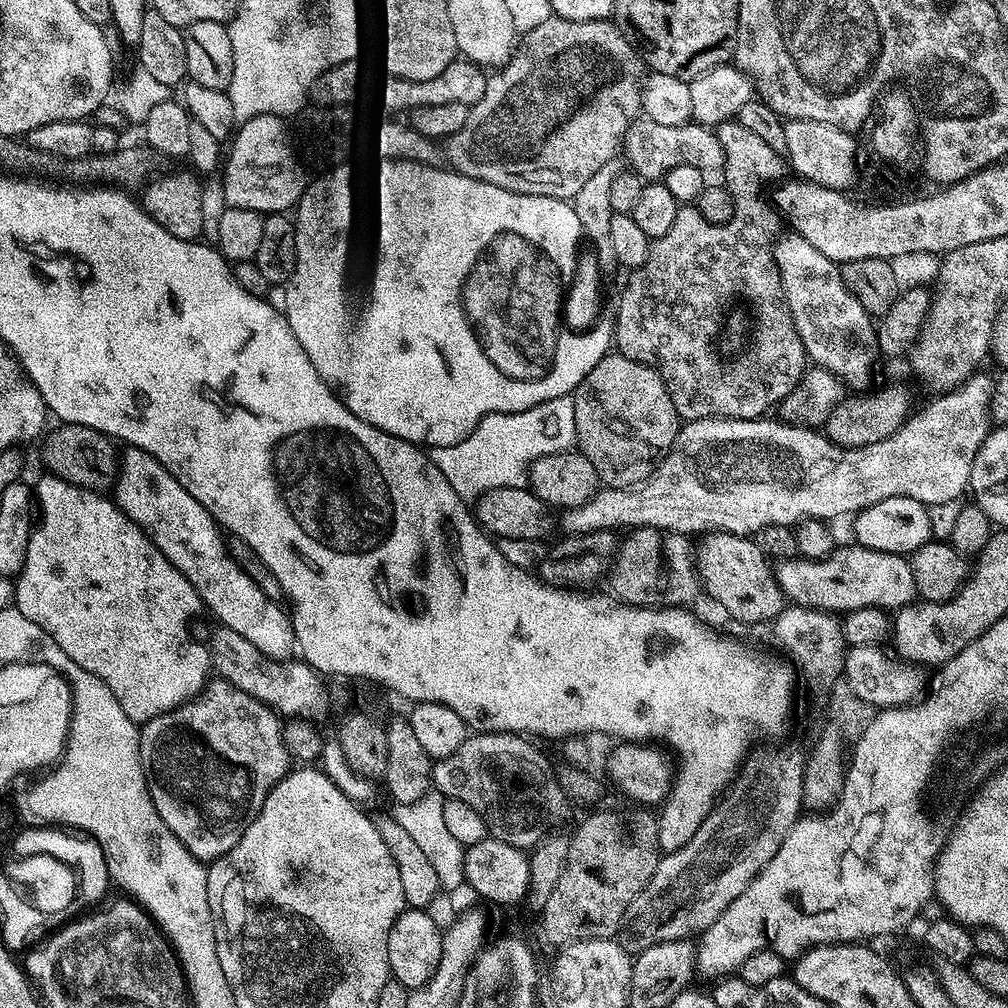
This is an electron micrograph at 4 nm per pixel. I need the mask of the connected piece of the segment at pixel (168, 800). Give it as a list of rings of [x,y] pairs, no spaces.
[[[216,678],[204,685],[199,696],[143,725],[142,752],[150,765],[154,806],[170,831],[202,862],[228,853],[260,813],[272,788],[288,776],[290,749],[280,722],[281,717],[263,701],[236,688],[229,680]]]

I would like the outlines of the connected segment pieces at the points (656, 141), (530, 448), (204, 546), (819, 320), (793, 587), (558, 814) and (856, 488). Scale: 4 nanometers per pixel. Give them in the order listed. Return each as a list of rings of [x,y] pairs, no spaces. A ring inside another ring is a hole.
[[[637,118],[632,121],[632,127],[628,129],[626,146],[652,146],[652,148],[626,148],[626,154],[634,154],[634,159],[630,161],[631,167],[636,167],[642,175],[648,176],[649,181],[656,182],[661,179],[660,170],[666,170],[666,166],[676,167],[676,162],[688,160],[690,166],[698,166],[706,174],[712,174],[715,168],[725,167],[724,151],[719,135],[711,127],[699,122],[689,122],[688,130],[686,124],[664,126],[659,124],[654,132],[654,138],[648,132],[646,118]],[[640,150],[652,150],[652,152],[640,152]]]
[[[571,395],[559,396],[544,404],[522,410],[521,412],[495,412],[482,421],[479,426],[462,442],[454,446],[431,449],[434,466],[442,470],[442,478],[454,486],[454,490],[465,502],[479,500],[484,492],[495,488],[522,488],[528,484],[528,470],[538,458],[555,452],[569,451],[576,444],[576,411]]]
[[[125,447],[118,460],[115,492],[115,503],[148,535],[152,545],[183,574],[190,586],[194,586],[200,595],[201,605],[205,609],[208,607],[221,625],[238,630],[246,642],[258,646],[261,654],[272,660],[289,659],[297,651],[296,631],[292,628],[289,613],[285,609],[283,612],[274,601],[268,600],[267,594],[256,585],[255,578],[246,569],[240,568],[234,557],[228,556],[228,548],[224,545],[225,533],[218,527],[214,517],[153,456],[140,448]]]
[[[789,236],[775,245],[774,255],[783,278],[785,300],[809,359],[817,367],[830,370],[849,389],[863,391],[871,382],[880,357],[873,317],[850,294],[839,265],[815,250],[801,236]]]
[[[852,542],[851,544],[849,548],[837,546],[829,556],[825,556],[822,560],[793,558],[779,561],[775,565],[774,571],[778,586],[784,592],[785,597],[793,605],[802,608],[817,608],[820,612],[833,614],[847,614],[859,608],[899,610],[905,604],[913,603],[917,599],[912,566],[903,555],[879,552],[876,549],[866,548],[857,542]]]
[[[515,732],[472,734],[466,742],[462,742],[462,746],[458,746],[458,750],[454,750],[454,754],[435,761],[432,766],[435,791],[441,792],[447,799],[468,803],[473,810],[478,810],[478,814],[482,814],[482,822],[486,822],[489,837],[521,850],[535,849],[567,814],[570,805],[558,772],[556,776],[551,762],[531,743],[535,744],[527,735]]]
[[[974,374],[960,387],[937,395],[936,400],[932,400],[925,406],[921,412],[913,411],[905,420],[903,426],[894,434],[890,434],[890,438],[882,438],[882,442],[874,442],[870,446],[862,446],[861,448],[839,448],[833,441],[829,440],[823,431],[801,426],[796,422],[785,422],[783,419],[768,420],[772,418],[761,418],[758,420],[730,420],[727,418],[713,418],[711,420],[690,420],[680,425],[680,434],[675,444],[672,446],[671,452],[664,457],[659,468],[639,486],[630,488],[610,488],[601,487],[596,495],[586,501],[582,506],[567,509],[563,513],[564,516],[559,517],[558,524],[565,528],[566,531],[572,532],[573,537],[586,536],[589,532],[611,533],[611,528],[626,528],[625,530],[633,530],[640,527],[654,527],[661,532],[682,532],[685,534],[693,534],[692,532],[700,532],[699,534],[707,534],[709,532],[729,532],[730,534],[738,534],[739,536],[751,537],[758,534],[766,526],[774,526],[775,524],[787,524],[795,526],[802,520],[826,520],[835,521],[835,516],[848,516],[859,514],[865,508],[872,507],[876,503],[882,502],[884,499],[894,498],[895,496],[905,496],[906,498],[917,499],[918,502],[927,504],[950,504],[959,501],[959,496],[963,492],[969,491],[968,479],[970,478],[970,470],[974,466],[974,458],[978,454],[978,450],[982,446],[982,442],[988,437],[990,431],[990,413],[988,411],[988,403],[992,400],[992,380],[989,377]]]

